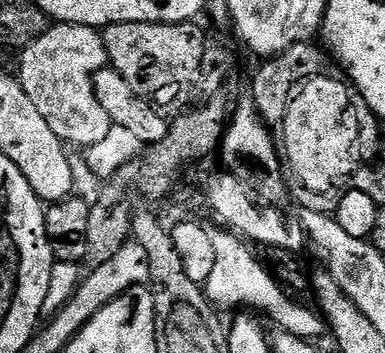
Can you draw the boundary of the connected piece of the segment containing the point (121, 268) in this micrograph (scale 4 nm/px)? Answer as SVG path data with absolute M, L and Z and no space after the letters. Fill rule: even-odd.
M134 240L126 242L112 260L108 260L108 262L105 262L97 269L89 271L84 276L86 277L84 282L77 290L76 284L80 280L80 274L82 275L81 267L74 262L56 262L53 265L52 275L50 276L50 288L46 288L44 314L50 316L59 306L65 305L64 310L66 313L84 314L83 319L88 321L102 307L105 307L106 304L112 302L119 295L124 294L136 286L147 285L149 283L149 270L150 264L147 263L147 253ZM72 293L74 294L68 301L68 297Z

